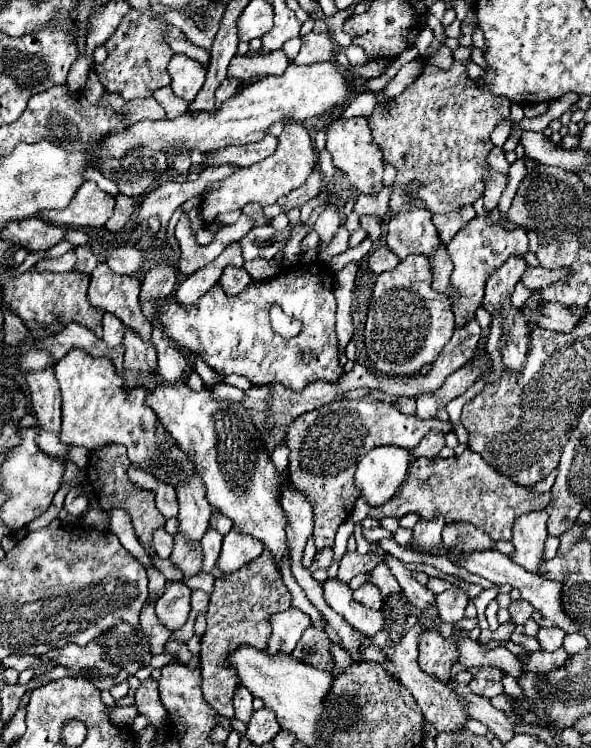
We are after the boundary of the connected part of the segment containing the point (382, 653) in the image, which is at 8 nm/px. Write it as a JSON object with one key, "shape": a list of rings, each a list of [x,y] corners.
{"shape":[[[415,624],[415,626],[407,632],[407,636],[403,636],[403,640],[401,640],[399,644],[395,644],[395,646],[389,646],[389,644],[387,644],[387,632],[379,632],[379,634],[375,634],[373,638],[367,638],[367,636],[365,636],[365,640],[369,640],[371,646],[363,648],[361,652],[363,652],[363,658],[365,658],[365,660],[375,660],[375,662],[381,664],[387,672],[395,674],[395,676],[399,678],[399,682],[411,690],[413,698],[415,698],[417,704],[421,706],[421,712],[423,712],[425,720],[431,722],[437,732],[451,732],[451,730],[463,726],[469,716],[467,716],[465,710],[463,710],[463,702],[459,702],[459,698],[455,698],[455,694],[453,694],[451,690],[447,690],[447,686],[445,686],[443,682],[431,678],[429,674],[423,674],[423,670],[419,668],[419,664],[417,664],[417,636],[423,632],[421,628],[423,628],[423,626]]]}

